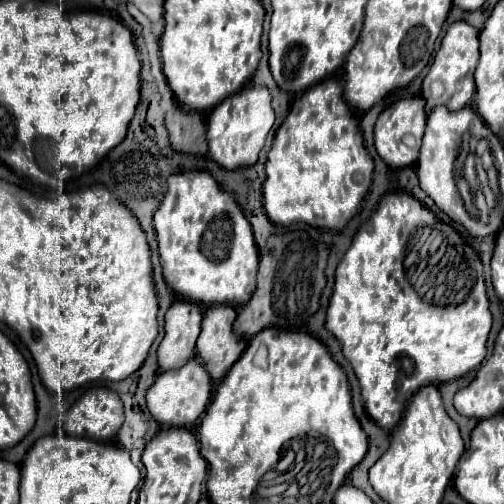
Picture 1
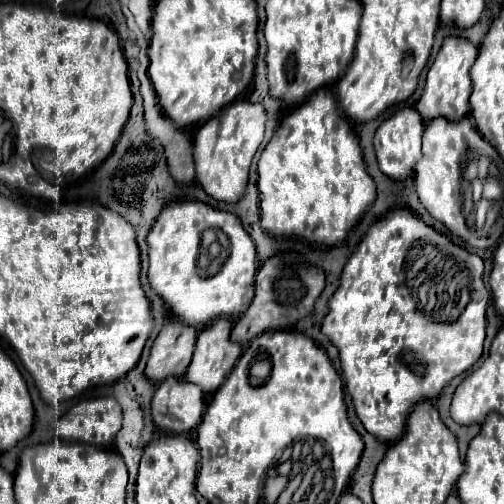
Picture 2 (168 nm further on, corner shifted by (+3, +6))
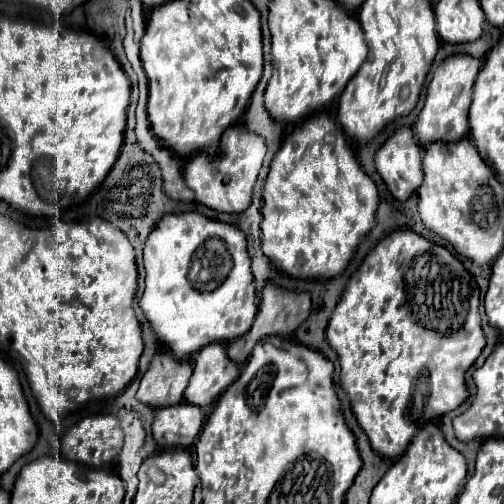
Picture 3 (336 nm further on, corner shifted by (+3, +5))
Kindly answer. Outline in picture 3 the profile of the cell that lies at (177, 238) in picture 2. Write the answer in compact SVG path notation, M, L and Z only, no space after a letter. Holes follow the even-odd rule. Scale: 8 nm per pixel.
M199 212L169 214L161 218L153 234L149 234L145 240L143 264L147 278L139 306L143 308L159 340L173 352L175 358L191 358L201 346L209 342L229 342L245 334L253 324L257 314L255 280L247 254L245 234L235 224L211 220Z

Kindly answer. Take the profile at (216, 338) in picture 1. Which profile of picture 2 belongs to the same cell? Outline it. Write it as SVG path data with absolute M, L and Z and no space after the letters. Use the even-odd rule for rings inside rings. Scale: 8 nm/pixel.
M213 321L197 337L193 361L185 373L187 381L199 385L205 395L215 393L225 377L231 373L233 365L241 357L241 345L229 339L231 321Z

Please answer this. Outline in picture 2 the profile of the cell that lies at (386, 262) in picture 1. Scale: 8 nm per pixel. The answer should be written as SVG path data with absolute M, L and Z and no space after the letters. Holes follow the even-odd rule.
M397 209L397 211L389 211L385 213L371 229L369 233L363 237L363 241L357 245L357 249L351 253L343 275L341 275L341 283L337 287L337 291L333 293L331 301L329 301L329 313L323 319L323 333L333 341L333 345L339 349L339 359L341 359L341 375L345 379L345 387L353 399L357 417L361 419L363 427L369 429L369 433L373 433L379 441L389 441L395 443L397 437L401 437L401 433L405 433L405 421L409 417L409 413L413 411L413 405L417 405L417 401L425 401L425 399L437 399L443 391L443 387L457 375L465 373L467 369L471 369L477 359L483 353L483 341L485 341L485 307L489 301L489 293L483 285L483 261L477 255L467 253L465 249L461 249L459 245L451 243L445 235L437 233L433 227L425 225L419 217L415 217L415 213L411 213L409 209Z

